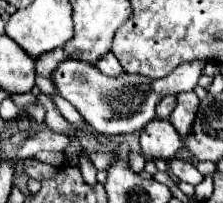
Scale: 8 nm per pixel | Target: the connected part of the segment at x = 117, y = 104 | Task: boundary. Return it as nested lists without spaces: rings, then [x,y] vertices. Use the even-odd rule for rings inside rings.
[[[68,59],[62,61],[60,67],[54,71],[52,79],[56,83],[58,93],[70,101],[80,115],[102,135],[130,135],[136,131],[142,131],[146,123],[156,119],[156,107],[162,97],[170,93],[182,93],[182,91],[192,91],[196,87],[198,77],[202,75],[204,63],[192,61],[192,63],[182,63],[172,75],[164,79],[148,79],[142,75],[128,75],[124,73],[122,77],[106,77],[102,75],[94,65],[88,65],[84,61]]]

